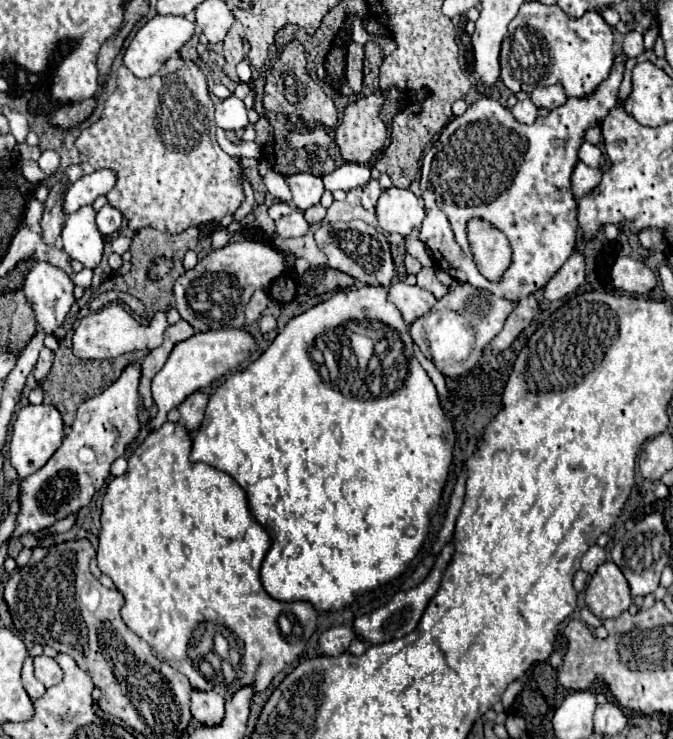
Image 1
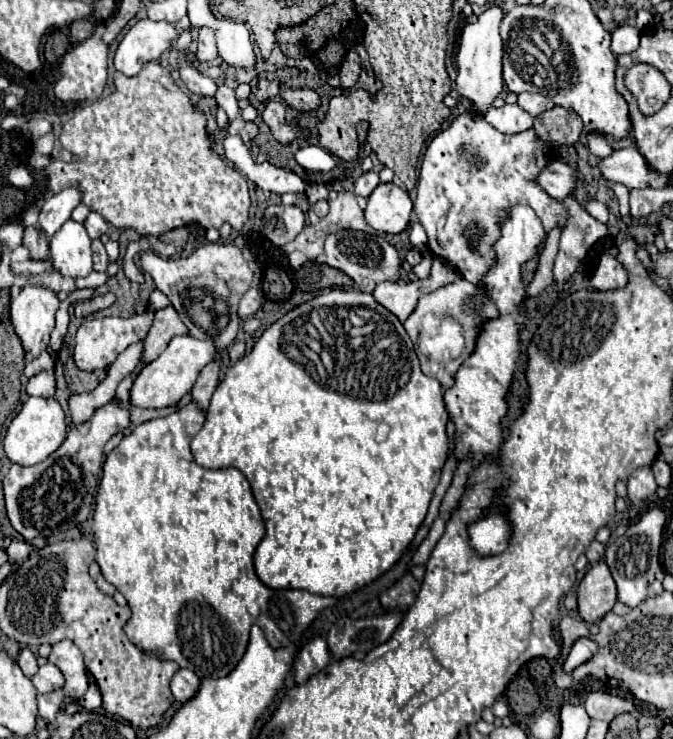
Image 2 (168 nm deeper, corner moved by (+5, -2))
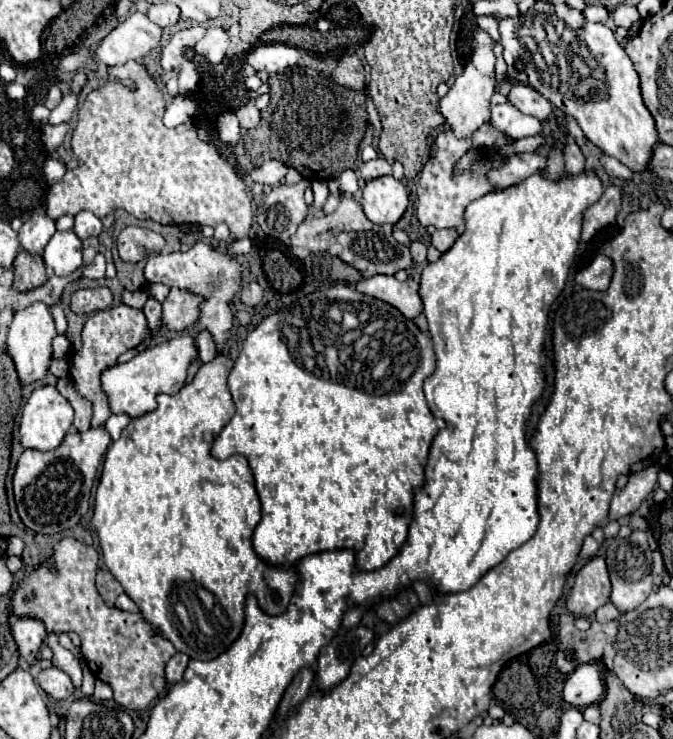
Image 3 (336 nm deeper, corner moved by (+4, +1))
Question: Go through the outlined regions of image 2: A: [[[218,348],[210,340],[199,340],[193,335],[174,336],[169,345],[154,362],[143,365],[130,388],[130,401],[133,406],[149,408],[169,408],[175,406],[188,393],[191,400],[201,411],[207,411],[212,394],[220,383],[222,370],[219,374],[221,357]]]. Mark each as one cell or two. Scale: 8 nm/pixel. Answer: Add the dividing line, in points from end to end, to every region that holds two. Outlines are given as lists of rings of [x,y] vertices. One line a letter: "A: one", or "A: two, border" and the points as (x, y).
A: two, border (217, 356), (198, 373), (190, 391)

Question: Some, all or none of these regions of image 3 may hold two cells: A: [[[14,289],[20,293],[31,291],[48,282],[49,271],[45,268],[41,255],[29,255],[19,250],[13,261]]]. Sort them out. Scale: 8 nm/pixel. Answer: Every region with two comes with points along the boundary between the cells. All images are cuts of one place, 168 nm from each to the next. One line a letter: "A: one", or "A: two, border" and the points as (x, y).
A: one

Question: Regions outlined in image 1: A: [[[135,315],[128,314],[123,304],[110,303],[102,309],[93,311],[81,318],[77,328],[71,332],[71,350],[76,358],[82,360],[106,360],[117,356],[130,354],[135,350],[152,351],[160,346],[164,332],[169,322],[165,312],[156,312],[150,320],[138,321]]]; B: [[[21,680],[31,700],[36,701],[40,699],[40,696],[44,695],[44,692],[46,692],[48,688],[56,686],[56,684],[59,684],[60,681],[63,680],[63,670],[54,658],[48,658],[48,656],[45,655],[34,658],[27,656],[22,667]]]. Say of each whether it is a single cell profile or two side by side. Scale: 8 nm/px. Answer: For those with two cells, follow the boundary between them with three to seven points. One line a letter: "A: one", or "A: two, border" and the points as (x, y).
A: one
B: two, border (33, 658), (32, 663), (35, 677), (46, 689)

